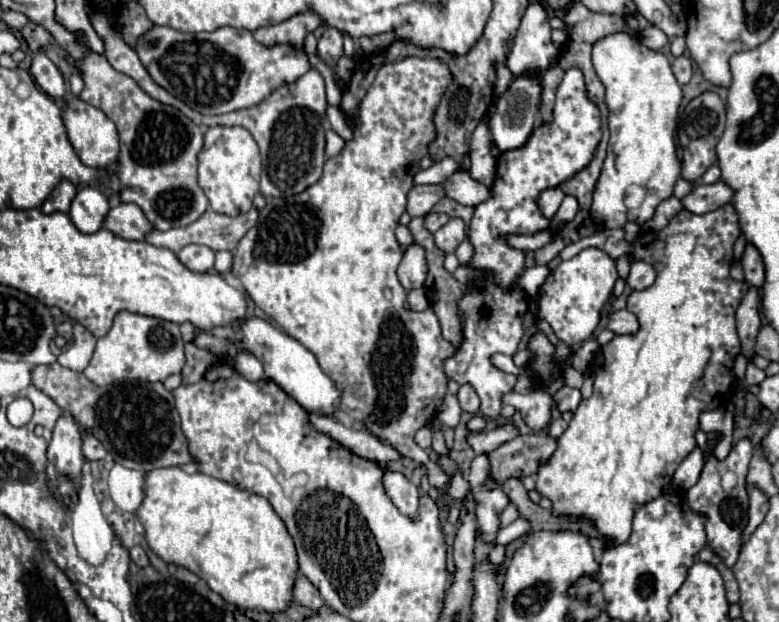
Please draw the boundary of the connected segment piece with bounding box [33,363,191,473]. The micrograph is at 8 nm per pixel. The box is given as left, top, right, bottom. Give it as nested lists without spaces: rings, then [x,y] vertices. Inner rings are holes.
[[[53,363],[33,369],[33,385],[49,395],[61,409],[69,411],[85,431],[103,443],[115,463],[123,467],[149,473],[159,467],[191,463],[187,439],[179,429],[179,413],[173,405],[173,395],[163,383],[123,381],[101,387],[83,373]]]

